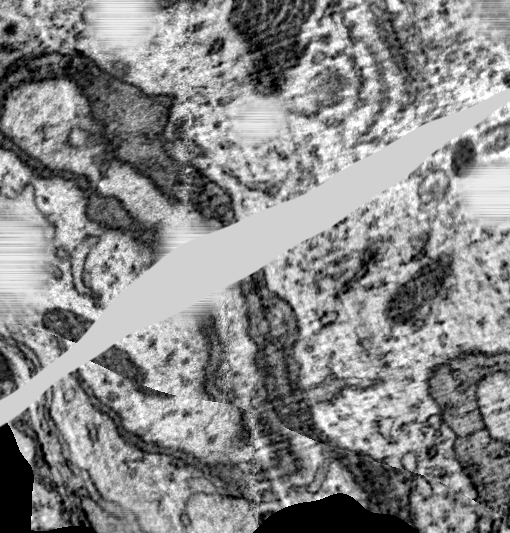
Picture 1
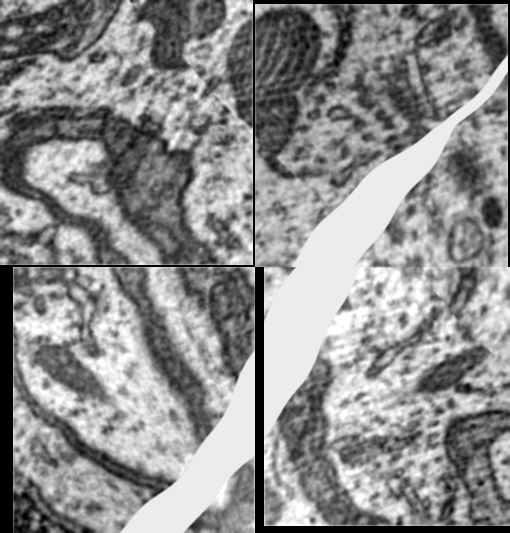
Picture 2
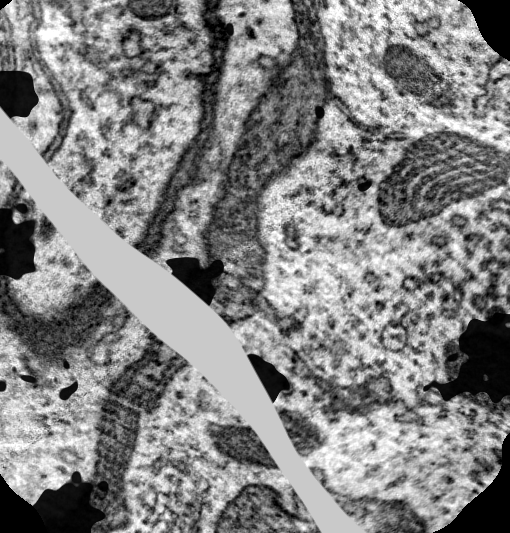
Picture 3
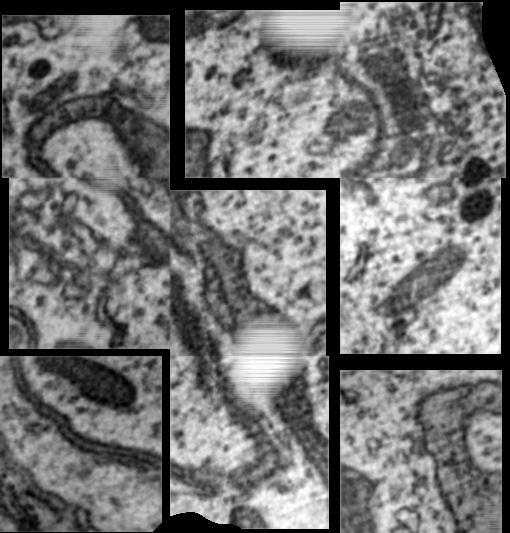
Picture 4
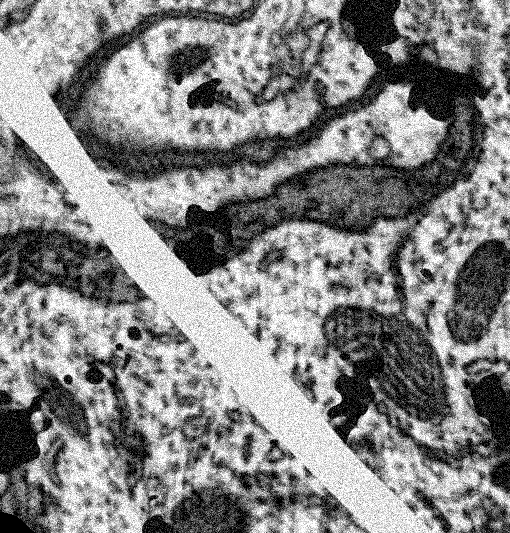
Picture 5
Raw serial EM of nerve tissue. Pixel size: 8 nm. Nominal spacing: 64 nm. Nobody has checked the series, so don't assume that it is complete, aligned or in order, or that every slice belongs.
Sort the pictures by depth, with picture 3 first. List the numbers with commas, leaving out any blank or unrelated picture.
3, 5, 2, 1, 4

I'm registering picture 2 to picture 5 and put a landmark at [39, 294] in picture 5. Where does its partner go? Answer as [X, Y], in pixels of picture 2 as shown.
[324, 416]

